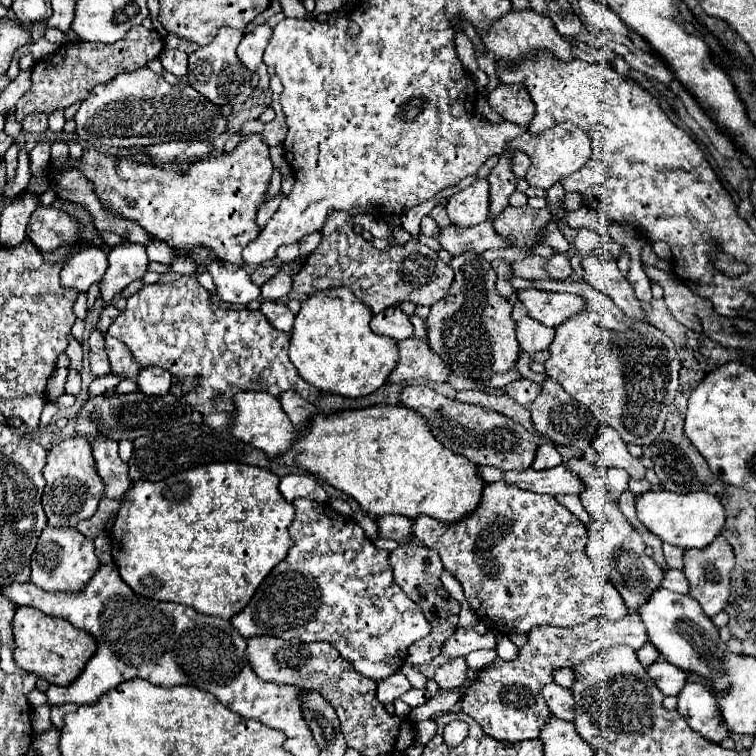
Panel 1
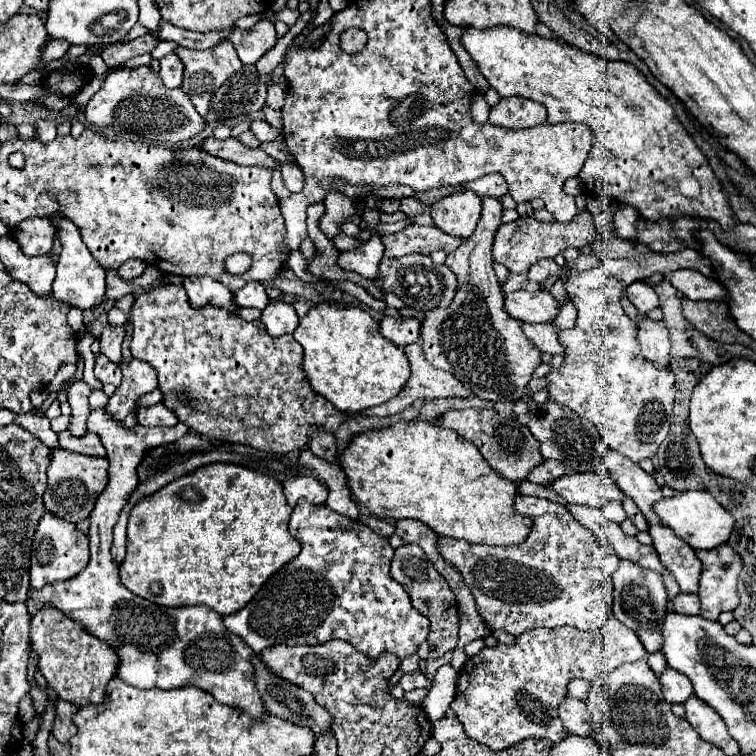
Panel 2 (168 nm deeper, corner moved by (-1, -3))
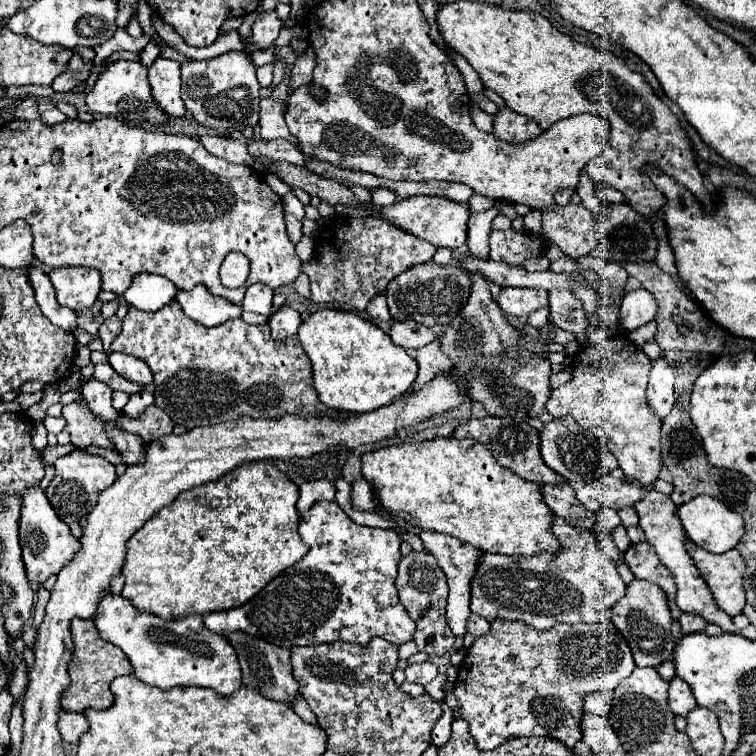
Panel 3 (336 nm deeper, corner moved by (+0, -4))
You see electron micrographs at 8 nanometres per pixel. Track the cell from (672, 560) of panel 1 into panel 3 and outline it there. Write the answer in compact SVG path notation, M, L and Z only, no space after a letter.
M647 491L647 495L639 503L635 503L635 511L639 515L639 527L645 531L647 541L655 547L659 559L663 561L663 565L675 577L675 583L677 583L677 607L683 613L693 613L693 615L703 617L707 623L713 623L713 625L721 627L725 633L739 633L739 629L733 625L733 619L725 611L721 611L717 607L707 583L703 581L703 577L697 571L693 559L687 557L683 527L681 527L681 521L677 517L675 503L671 503L671 497L659 493L659 491Z

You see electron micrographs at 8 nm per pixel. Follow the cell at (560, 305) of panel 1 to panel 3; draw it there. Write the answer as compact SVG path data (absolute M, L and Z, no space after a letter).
M505 287L497 297L497 305L513 317L525 319L529 313L547 305L545 289L529 289L529 287Z

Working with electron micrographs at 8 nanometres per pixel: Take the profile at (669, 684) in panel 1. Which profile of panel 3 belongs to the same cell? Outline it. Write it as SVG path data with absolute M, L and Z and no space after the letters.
M675 677L669 685L669 707L675 715L687 715L691 709L697 707L691 689L679 677Z

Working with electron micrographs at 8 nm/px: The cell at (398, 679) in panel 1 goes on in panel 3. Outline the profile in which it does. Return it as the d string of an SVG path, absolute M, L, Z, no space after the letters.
M425 661L425 663L419 663L419 665L407 665L405 675L407 675L407 681L409 681L409 683L427 685L429 681L435 679L437 667L435 667L431 661Z

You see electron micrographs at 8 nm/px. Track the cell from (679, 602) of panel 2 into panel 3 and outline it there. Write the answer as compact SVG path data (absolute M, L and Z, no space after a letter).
M687 613L681 615L679 623L681 623L681 633L683 633L683 635L699 633L699 631L703 631L705 625L707 625L705 619L699 619L699 615L687 615Z

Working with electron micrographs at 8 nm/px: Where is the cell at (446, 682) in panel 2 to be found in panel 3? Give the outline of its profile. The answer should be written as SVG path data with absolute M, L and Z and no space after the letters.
M441 701L443 707L443 715L437 719L437 723L433 725L433 733L431 733L431 743L435 747L443 747L449 737L451 737L451 723L453 723L453 711L447 707L445 701Z

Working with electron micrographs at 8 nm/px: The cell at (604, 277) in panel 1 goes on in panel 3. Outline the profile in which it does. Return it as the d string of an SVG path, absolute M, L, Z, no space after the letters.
M659 359L651 367L649 387L647 387L647 405L663 421L673 409L673 371L665 359Z

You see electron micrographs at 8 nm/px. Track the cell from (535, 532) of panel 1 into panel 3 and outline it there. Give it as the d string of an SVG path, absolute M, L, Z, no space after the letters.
M559 517L553 519L553 533L561 543L559 555L539 553L527 559L521 557L519 561L519 557L515 555L503 557L503 555L485 553L471 585L471 611L485 617L487 621L495 617L507 621L523 621L537 631L547 631L555 623L597 623L605 619L613 609L613 605L625 595L625 583L621 581L617 567L597 547L597 539L593 535L587 535L585 531L575 531L575 527L563 523L563 519Z

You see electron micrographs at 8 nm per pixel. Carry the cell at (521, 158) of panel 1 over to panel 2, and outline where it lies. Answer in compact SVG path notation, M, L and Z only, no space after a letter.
M494 172L494 174L486 174L474 182L468 182L464 184L468 190L474 190L476 194L482 194L482 196L494 196L494 198L500 198L508 192L508 182L502 174Z

